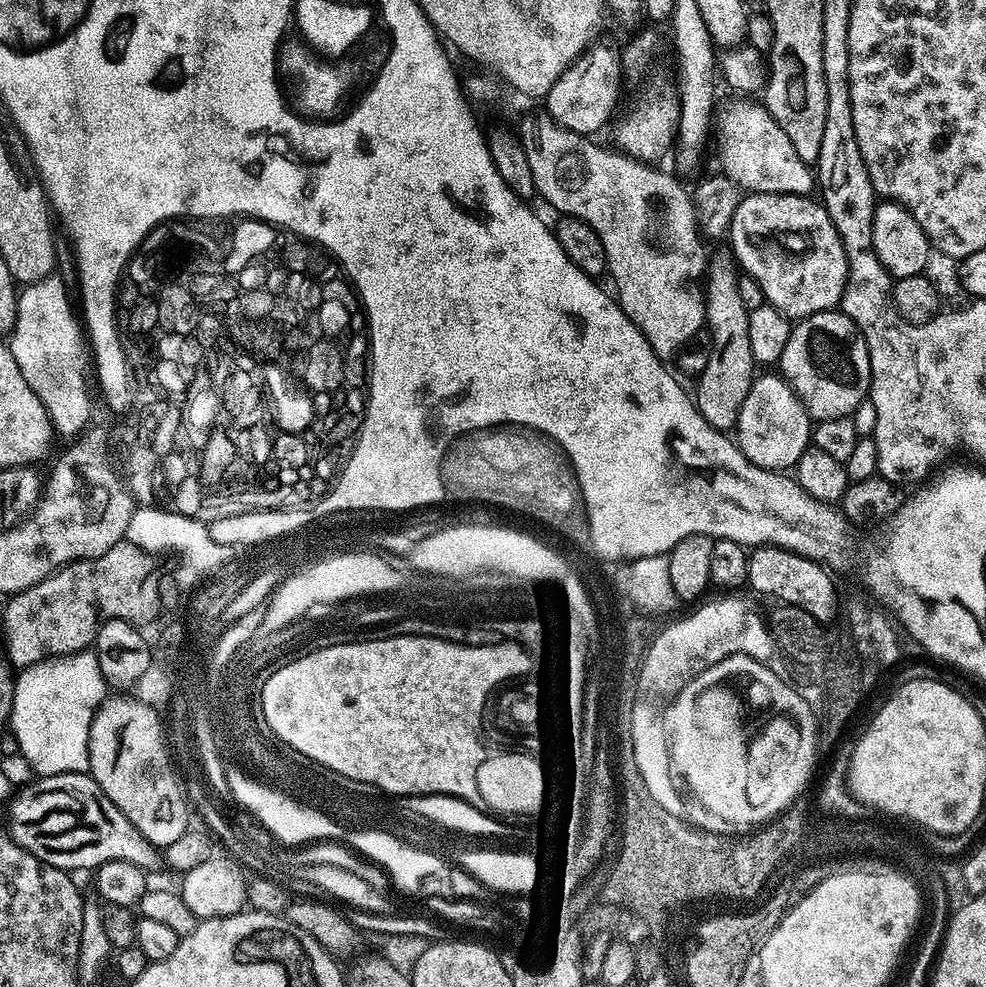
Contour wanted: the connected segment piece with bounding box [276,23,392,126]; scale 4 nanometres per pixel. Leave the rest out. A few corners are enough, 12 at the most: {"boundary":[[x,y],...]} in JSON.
{"boundary":[[295,23],[276,48],[278,94],[305,126],[338,126],[369,100],[366,68],[391,35],[369,27],[360,60],[334,61]]}

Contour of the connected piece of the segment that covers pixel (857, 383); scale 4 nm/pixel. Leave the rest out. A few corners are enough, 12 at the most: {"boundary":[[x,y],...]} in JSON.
{"boundary":[[839,310],[793,327],[778,372],[811,419],[851,416],[872,387]]}

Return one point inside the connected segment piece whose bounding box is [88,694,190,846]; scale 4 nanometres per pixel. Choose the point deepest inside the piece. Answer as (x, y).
(121, 758)

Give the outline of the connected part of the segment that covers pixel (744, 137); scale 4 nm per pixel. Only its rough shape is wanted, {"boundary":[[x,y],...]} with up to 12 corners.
{"boundary":[[763,103],[719,105],[723,175],[750,194],[815,189]]}

